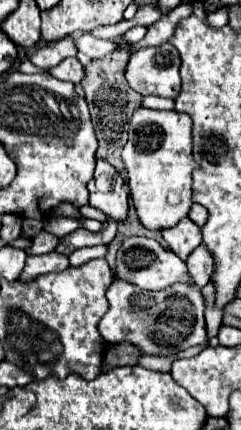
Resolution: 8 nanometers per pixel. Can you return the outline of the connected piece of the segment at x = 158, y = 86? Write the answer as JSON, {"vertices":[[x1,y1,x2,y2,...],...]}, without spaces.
{"vertices":[[166,42,132,52,124,78,142,96,154,94,174,100,180,90,178,50]]}

